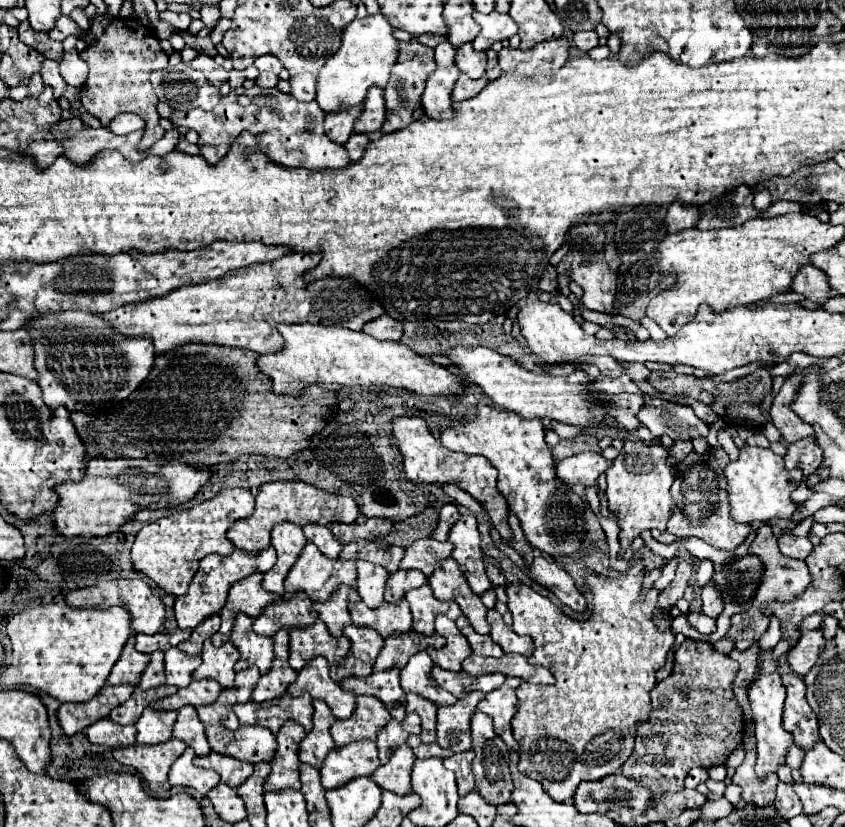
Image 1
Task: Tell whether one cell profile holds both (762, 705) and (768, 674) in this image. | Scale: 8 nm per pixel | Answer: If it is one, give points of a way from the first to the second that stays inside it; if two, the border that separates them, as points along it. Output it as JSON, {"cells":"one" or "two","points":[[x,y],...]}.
{"cells":"one","points":[[764,699],[766,689]]}

